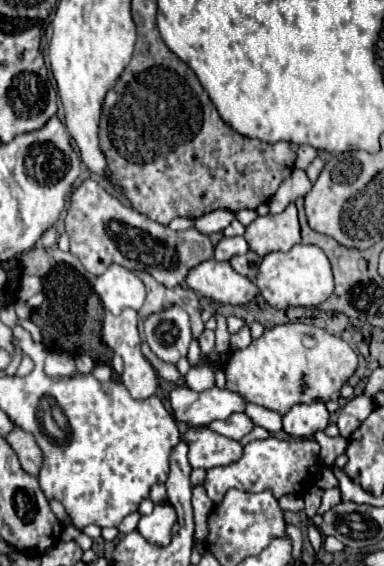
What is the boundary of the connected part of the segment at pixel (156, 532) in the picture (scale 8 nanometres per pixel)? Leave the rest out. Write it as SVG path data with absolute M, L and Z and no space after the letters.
M170 500L158 502L154 506L154 512L148 516L142 516L138 522L138 532L152 544L170 544L172 534L170 528L176 522L176 510L172 508Z

